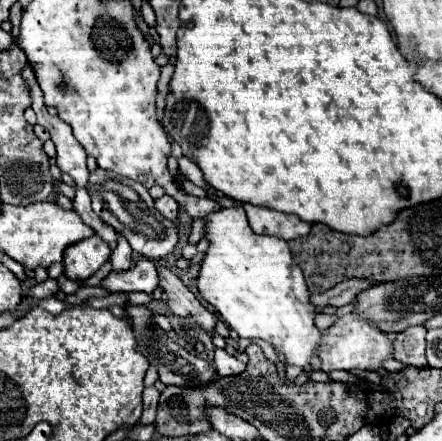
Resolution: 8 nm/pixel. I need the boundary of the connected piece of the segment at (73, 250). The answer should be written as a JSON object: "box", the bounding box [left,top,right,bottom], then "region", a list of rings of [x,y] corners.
{"box":[64,237,112,281],"region":[[[88,237],[66,249],[64,253],[64,275],[72,281],[86,281],[92,277],[104,263],[110,261],[112,249],[100,237]]]}

